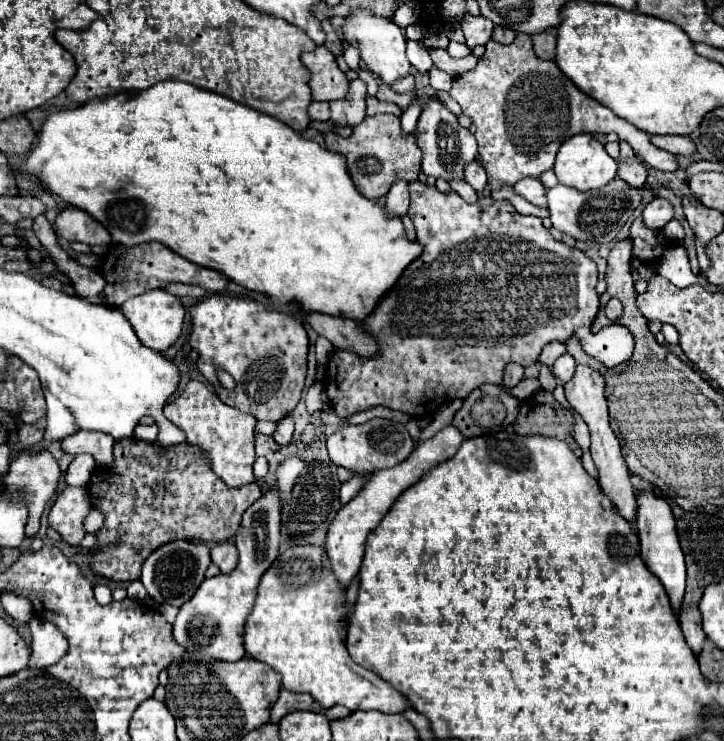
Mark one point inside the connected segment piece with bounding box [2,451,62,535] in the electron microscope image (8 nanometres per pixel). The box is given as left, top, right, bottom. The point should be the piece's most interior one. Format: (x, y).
(38, 475)

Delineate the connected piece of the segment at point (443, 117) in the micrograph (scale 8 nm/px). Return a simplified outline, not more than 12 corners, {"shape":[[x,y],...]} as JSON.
{"shape":[[438,99],[416,125],[422,173],[464,179],[478,141]]}

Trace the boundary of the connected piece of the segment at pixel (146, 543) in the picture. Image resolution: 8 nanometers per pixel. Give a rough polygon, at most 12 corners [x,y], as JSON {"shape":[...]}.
{"shape":[[118,441],[88,483],[92,569],[138,579],[168,541],[224,543],[258,483],[184,443]]}

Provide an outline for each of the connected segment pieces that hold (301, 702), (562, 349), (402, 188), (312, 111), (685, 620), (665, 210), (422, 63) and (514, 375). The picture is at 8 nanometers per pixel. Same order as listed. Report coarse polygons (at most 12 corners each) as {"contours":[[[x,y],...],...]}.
{"contours":[[[280,689],[270,721],[278,723],[292,711],[318,711],[306,693]],[[554,341],[544,347],[538,361],[552,367],[566,345]],[[396,181],[384,209],[402,219],[408,211],[408,183]],[[310,103],[308,115],[312,121],[328,121],[328,103]],[[696,607],[680,611],[688,647],[700,655],[706,637]],[[666,199],[650,201],[642,211],[648,229],[662,229],[674,217]],[[408,39],[408,59],[420,71],[428,73],[432,57],[424,39]],[[506,363],[504,385],[516,385],[524,375],[518,363]]]}

